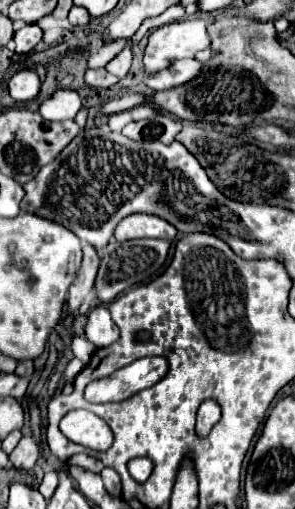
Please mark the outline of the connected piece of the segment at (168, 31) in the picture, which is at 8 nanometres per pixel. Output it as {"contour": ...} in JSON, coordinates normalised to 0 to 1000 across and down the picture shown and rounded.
{"contour":[[[607,39],[607,43],[580,43],[580,47],[559,47],[559,51],[532,55],[505,71],[505,83],[498,83],[498,94],[492,94],[492,110],[485,110],[492,145],[498,149],[525,145],[553,134],[573,134],[593,118],[654,114],[661,102],[708,94],[708,71],[695,63],[702,47],[708,47],[702,39]]]}

